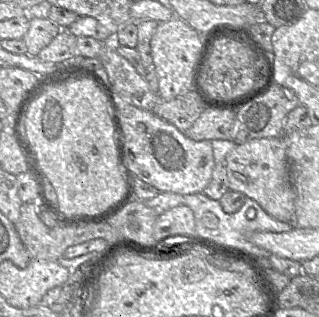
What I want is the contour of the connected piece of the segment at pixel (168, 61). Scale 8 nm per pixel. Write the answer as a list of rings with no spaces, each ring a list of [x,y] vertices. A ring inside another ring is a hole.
[[[174,16],[169,21],[158,23],[150,41],[150,48],[158,78],[159,98],[169,101],[192,91],[193,72],[205,39],[206,37],[178,17]]]

